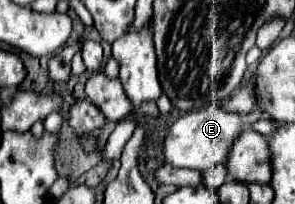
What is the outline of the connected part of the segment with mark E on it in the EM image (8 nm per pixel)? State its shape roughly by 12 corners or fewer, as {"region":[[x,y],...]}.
{"region":[[220,105],[190,111],[170,127],[164,159],[204,171],[264,117]]}

